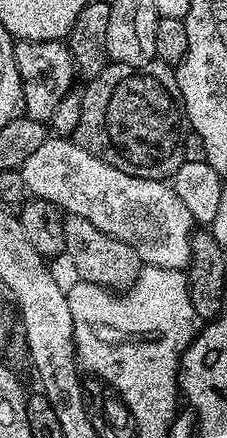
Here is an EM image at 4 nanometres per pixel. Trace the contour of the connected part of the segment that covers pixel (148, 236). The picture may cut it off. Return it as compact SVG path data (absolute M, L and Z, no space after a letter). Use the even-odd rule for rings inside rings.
M57 135L47 136L42 146L29 159L24 159L20 172L27 190L37 200L53 201L67 214L75 213L80 215L80 219L88 219L92 227L100 227L100 231L112 235L112 239L128 243L128 247L132 247L132 251L136 251L136 255L145 264L181 270L189 266L190 239L196 232L196 222L188 207L180 203L180 195L176 195L173 184L140 179L136 175L124 175L124 171L116 171L116 167L104 163L104 159L92 156L73 140Z

